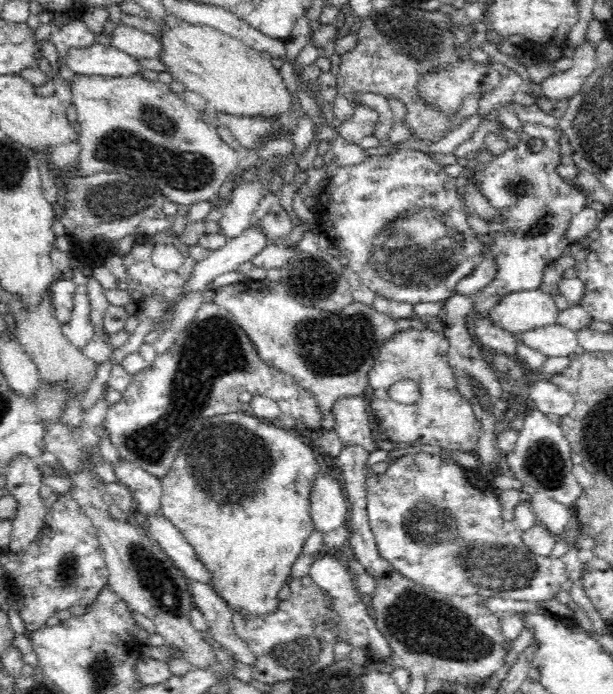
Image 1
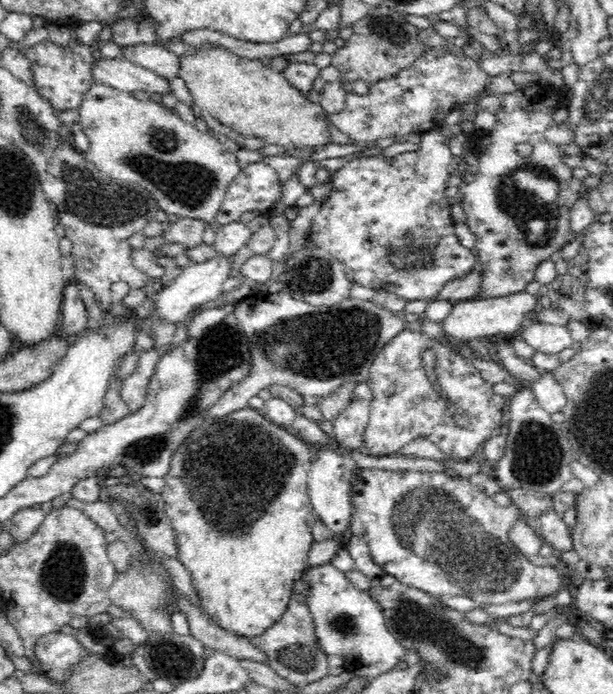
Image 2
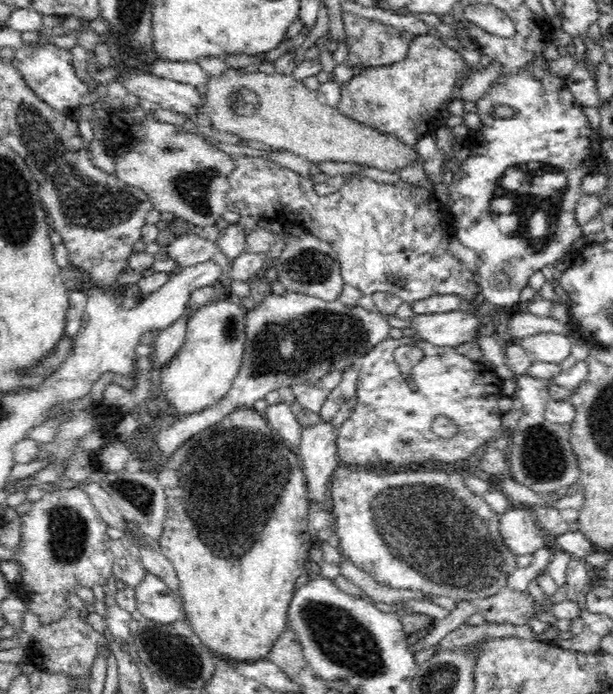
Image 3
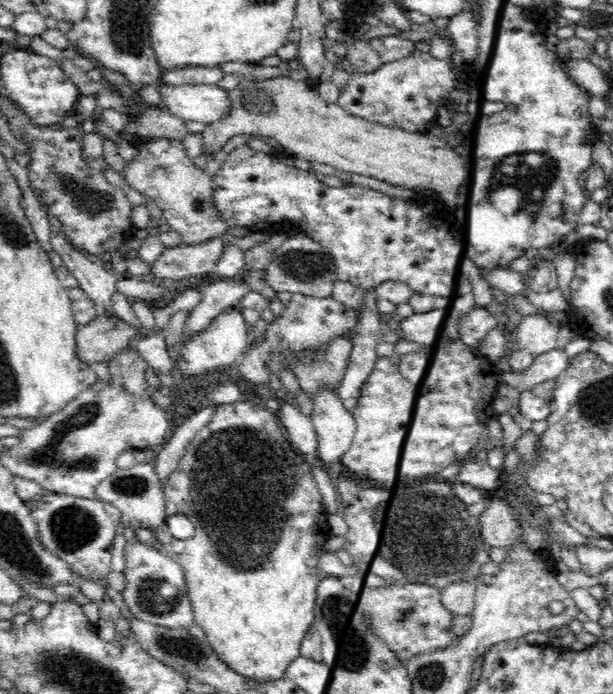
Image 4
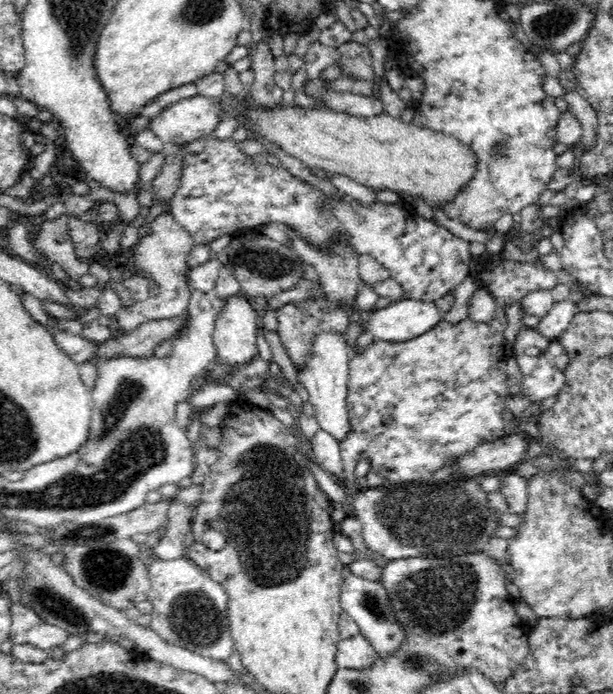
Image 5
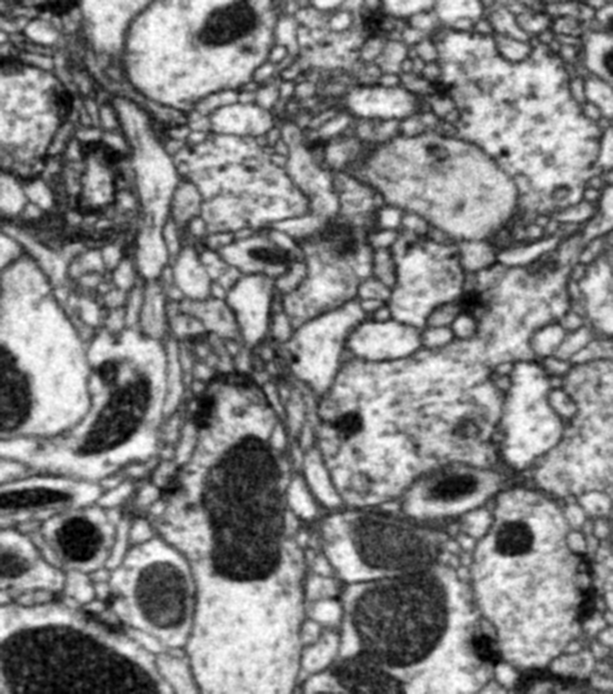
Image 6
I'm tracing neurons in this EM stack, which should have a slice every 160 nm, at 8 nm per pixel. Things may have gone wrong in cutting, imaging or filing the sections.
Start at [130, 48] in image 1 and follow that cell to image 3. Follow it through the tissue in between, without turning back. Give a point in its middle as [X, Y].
[192, 74]

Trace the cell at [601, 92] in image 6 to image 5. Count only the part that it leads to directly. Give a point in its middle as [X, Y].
[580, 108]

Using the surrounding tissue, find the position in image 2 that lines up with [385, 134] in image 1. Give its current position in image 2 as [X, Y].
[383, 135]

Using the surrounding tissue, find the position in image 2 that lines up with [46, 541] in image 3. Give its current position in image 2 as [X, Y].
[41, 555]

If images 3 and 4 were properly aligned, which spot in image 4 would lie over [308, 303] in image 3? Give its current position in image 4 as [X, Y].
[312, 307]

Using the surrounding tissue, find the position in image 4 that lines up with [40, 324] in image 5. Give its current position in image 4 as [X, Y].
[55, 285]

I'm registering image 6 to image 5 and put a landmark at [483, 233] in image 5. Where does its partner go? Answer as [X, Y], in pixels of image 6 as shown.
[500, 256]

